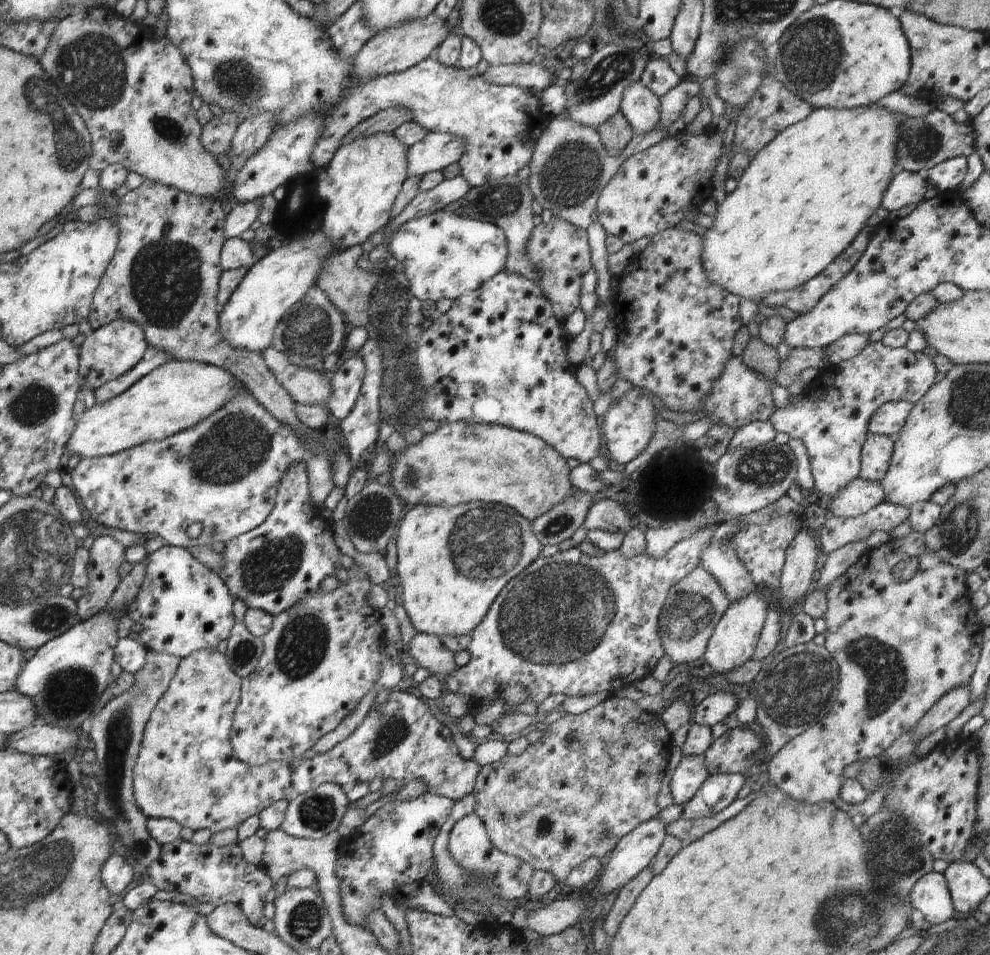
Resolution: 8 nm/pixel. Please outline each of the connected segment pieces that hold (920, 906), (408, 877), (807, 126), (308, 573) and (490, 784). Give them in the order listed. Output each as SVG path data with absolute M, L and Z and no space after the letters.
M928 872L914 884L909 897L912 909L919 910L931 925L942 924L956 916L943 874Z
M428 792L412 800L396 799L394 801L388 801L387 803L384 803L384 806L382 806L382 808L380 808L373 816L367 818L366 822L364 822L360 828L352 832L350 835L342 838L338 848L338 858L336 858L336 876L338 876L338 882L340 882L340 898L342 898L343 918L349 924L366 927L368 914L370 914L372 910L380 909L380 896L382 896L382 894L390 894L395 897L398 893L398 888L400 888L402 884L412 884L412 882L421 882L431 879L431 873L434 867L433 844L435 843L435 839L438 837L443 824L451 817L452 807L454 804L455 802L451 801L450 798L430 794Z
M868 106L854 109L834 110L832 108L812 109L811 114L801 122L782 130L772 142L766 144L750 160L750 164L739 178L736 188L726 194L725 199L716 204L716 212L712 214L713 223L710 228L706 228L706 234L702 236L702 268L708 276L710 282L718 284L730 294L736 294L740 298L752 300L756 296L764 297L776 292L784 292L802 286L821 274L850 244L854 238L863 230L866 221L880 208L882 196L896 173L896 142L900 138L900 115L886 110L884 106Z
M294 462L284 472L278 482L274 507L270 516L257 528L226 543L222 554L222 572L219 578L226 584L232 599L242 600L247 608L256 608L270 614L272 617L284 613L297 604L302 598L314 594L320 589L320 582L328 576L335 576L341 568L340 554L334 540L334 521L325 519L321 509L311 504L309 496L308 474L304 462Z
M614 695L604 700L602 704L590 708L587 712L580 715L564 713L562 718L553 724L545 727L542 732L542 739L530 743L528 748L520 756L504 756L498 762L486 765L481 768L478 779L475 783L474 798L476 799L474 814L480 818L480 821L486 828L490 843L500 852L516 856L524 860L531 868L551 873L560 886L564 885L564 880L573 870L582 864L584 860L597 857L602 858L606 854L612 853L618 842L627 836L634 828L652 820L658 816L661 809L657 806L657 797L662 787L662 780L667 772L668 762L670 760L673 744L672 735L666 730L660 716L654 713L648 713L641 709L636 702L628 698L616 699Z

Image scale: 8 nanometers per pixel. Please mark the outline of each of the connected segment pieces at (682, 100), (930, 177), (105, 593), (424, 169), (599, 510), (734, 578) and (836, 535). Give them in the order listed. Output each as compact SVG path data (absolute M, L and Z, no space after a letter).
M682 80L678 86L672 88L667 94L660 97L661 112L658 126L660 129L668 129L686 108L686 102L694 96L702 96L700 82L696 80Z
M958 156L946 160L927 172L926 179L941 192L957 191L967 173L967 158Z
M110 536L95 538L90 548L88 586L76 600L77 614L81 621L96 616L108 606L121 582L118 569L124 560L124 548Z
M427 133L423 140L408 148L406 164L409 176L440 171L450 164L458 163L464 154L462 138L454 134Z
M605 496L596 499L590 506L582 528L587 531L599 529L601 532L622 532L624 534L632 529L629 514L622 501L612 501Z
M710 540L700 554L699 566L717 581L730 603L748 596L756 589L745 565L728 543L720 545L717 540Z
M884 501L858 517L833 516L824 525L820 546L827 556L845 545L862 542L877 531L893 532L908 519L909 508Z

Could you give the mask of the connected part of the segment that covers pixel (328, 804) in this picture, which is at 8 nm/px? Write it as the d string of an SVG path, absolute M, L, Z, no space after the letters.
M332 783L322 784L310 792L295 794L290 798L284 822L279 830L294 838L322 839L336 831L344 814L349 810L348 805L349 801L340 786Z

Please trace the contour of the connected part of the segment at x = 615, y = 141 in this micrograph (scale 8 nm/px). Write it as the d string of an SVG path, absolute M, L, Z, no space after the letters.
M618 110L614 116L610 116L596 130L600 134L602 145L610 157L621 156L628 147L628 142L631 142L636 134L621 110Z

